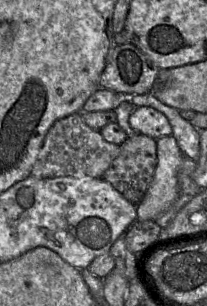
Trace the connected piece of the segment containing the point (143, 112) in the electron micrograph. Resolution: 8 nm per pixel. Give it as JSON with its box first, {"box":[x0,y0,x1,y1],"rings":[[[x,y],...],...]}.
{"box":[129,107,172,139],"rings":[[[136,107],[129,117],[129,123],[137,133],[155,139],[172,135],[172,126],[167,117],[152,107]]]}

